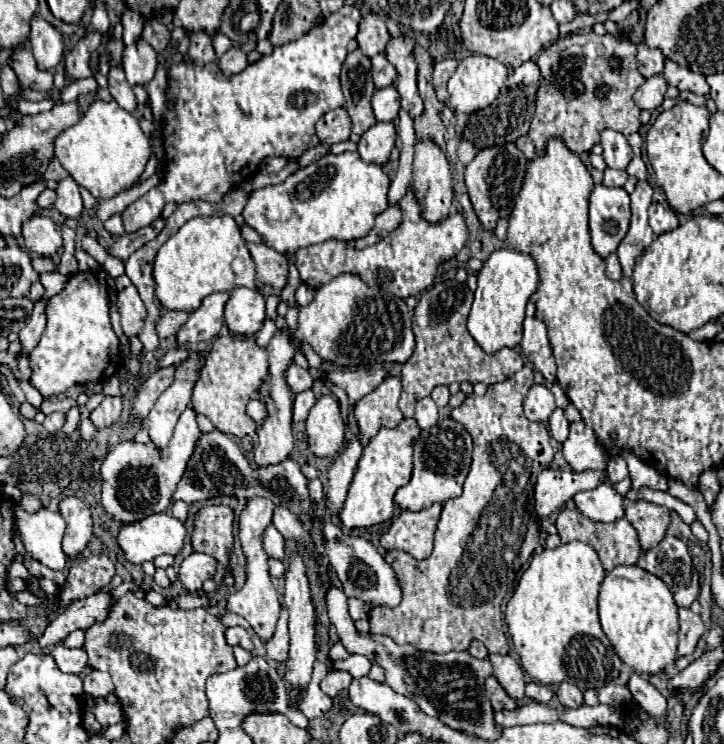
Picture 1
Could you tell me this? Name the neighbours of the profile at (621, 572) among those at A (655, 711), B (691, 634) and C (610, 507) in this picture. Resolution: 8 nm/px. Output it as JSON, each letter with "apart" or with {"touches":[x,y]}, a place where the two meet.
{"A":{"touches":[639,673]},"B":{"touches":[677,631]},"C":"apart"}

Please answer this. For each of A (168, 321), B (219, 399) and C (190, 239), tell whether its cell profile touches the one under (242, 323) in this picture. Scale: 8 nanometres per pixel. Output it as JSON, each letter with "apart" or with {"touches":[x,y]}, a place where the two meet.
{"A":"apart","B":{"touches":[241,335]},"C":{"touches":[242,286]}}

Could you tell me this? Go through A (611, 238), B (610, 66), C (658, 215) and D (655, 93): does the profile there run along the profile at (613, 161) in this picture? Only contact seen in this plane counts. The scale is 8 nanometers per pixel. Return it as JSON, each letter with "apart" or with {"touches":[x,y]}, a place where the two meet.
{"A":"apart","B":{"touches":[613,130]},"C":"apart","D":"apart"}

